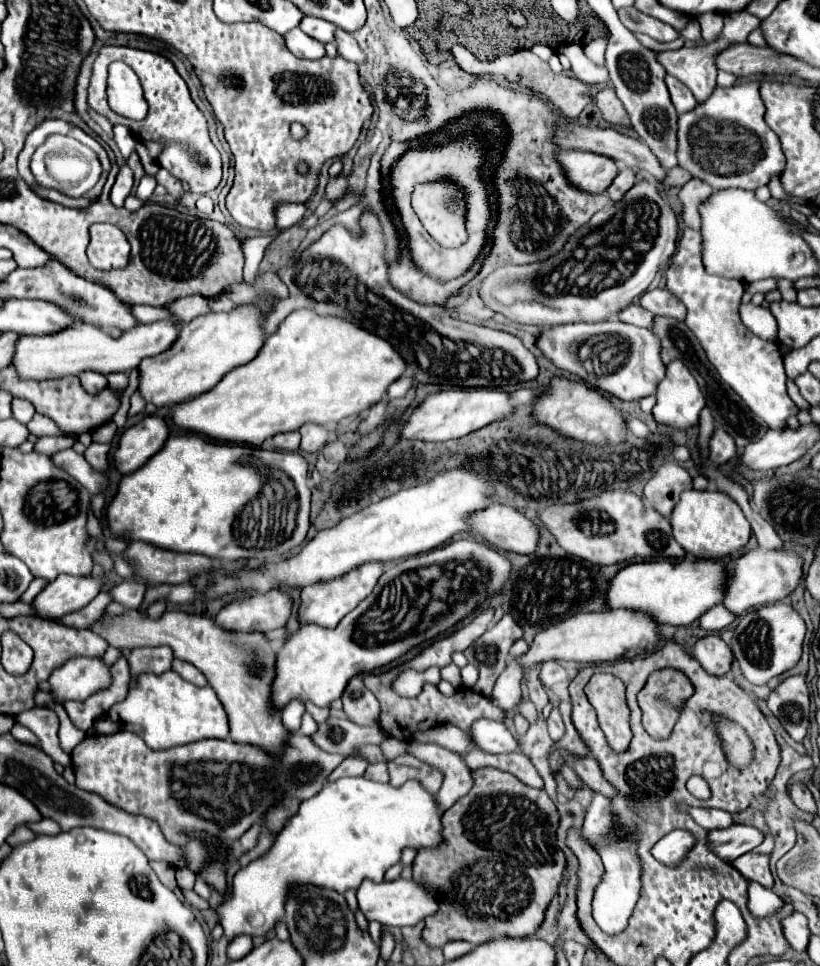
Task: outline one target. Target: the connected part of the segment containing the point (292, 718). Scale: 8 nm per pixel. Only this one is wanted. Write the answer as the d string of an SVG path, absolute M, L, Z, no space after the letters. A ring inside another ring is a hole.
M292 700L284 712L282 712L282 724L288 732L298 732L300 730L300 720L304 716L304 704L300 700Z

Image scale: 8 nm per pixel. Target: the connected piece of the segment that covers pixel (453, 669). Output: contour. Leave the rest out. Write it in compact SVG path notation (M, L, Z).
M456 664L444 666L444 668L442 668L442 678L448 680L454 688L460 688L460 668L458 668Z

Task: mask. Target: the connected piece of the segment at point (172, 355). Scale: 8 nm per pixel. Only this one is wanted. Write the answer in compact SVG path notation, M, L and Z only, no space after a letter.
M262 300L252 306L238 306L232 312L210 312L206 316L198 316L196 320L182 324L180 336L176 344L168 348L168 352L160 352L160 356L144 358L138 364L140 386L138 392L148 404L158 408L170 406L176 402L186 402L194 396L200 396L212 390L220 378L236 366L248 364L252 356L262 348L262 328L260 316L272 308L270 300Z

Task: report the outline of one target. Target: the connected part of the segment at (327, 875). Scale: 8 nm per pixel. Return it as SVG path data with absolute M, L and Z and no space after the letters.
M338 778L334 782L326 782L316 796L300 804L298 812L286 822L270 850L236 872L230 892L222 896L220 904L214 908L216 922L222 926L228 942L240 934L248 934L252 938L266 936L284 918L284 900L288 900L288 892L296 886L332 888L344 894L346 890L356 890L364 878L382 882L386 870L400 860L402 848L440 844L440 816L442 812L438 812L434 796L428 794L416 780L408 780L400 788L366 778Z

